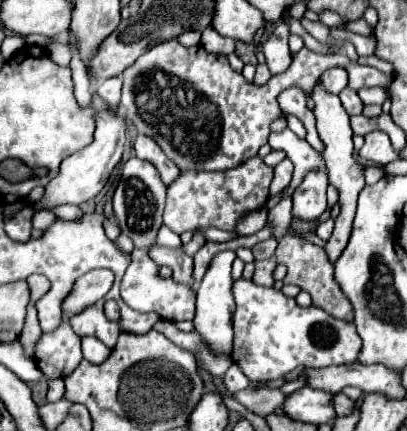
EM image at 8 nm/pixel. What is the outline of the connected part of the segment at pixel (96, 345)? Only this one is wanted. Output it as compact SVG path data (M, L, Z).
M84 336L82 338L82 354L88 362L96 362L96 358L100 358L100 362L104 362L110 354L110 350L94 336Z

